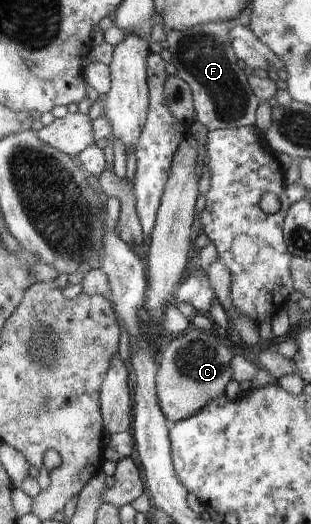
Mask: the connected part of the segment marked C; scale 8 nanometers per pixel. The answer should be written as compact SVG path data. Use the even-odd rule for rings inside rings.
M191 329L184 335L177 335L166 350L160 355L157 364L155 385L160 408L169 423L187 419L212 399L225 394L226 384L233 378L230 361L234 356L233 349L222 340L218 331Z

